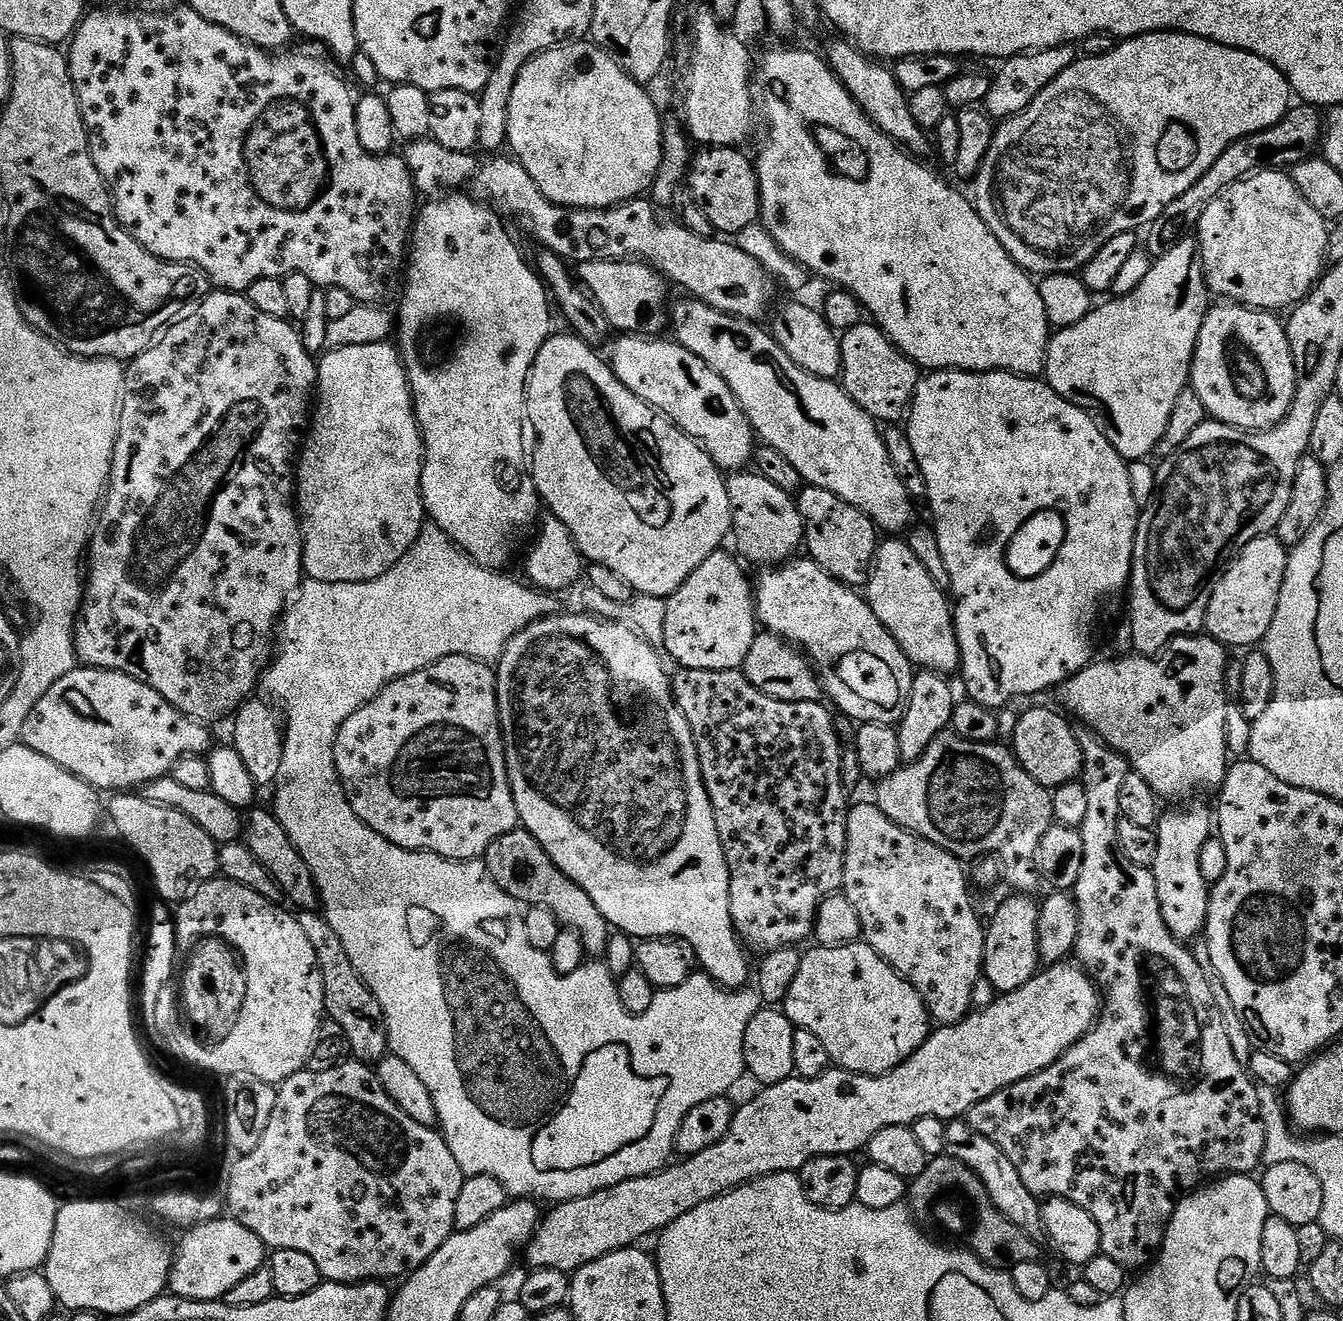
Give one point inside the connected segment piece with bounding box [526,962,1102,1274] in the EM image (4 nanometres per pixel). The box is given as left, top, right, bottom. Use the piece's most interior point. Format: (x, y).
(787, 1124)

